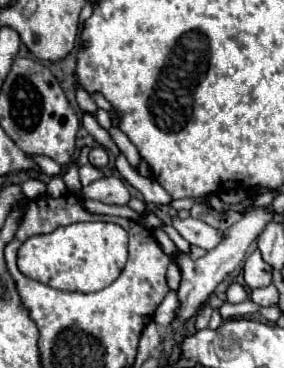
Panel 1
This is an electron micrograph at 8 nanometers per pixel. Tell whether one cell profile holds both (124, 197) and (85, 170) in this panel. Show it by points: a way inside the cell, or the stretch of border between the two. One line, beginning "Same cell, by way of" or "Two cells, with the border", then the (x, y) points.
Two cells, with the border (83, 186), (87, 187), (88, 185), (91, 185), (92, 183), (98, 181), (98, 179), (103, 179), (106, 175)

